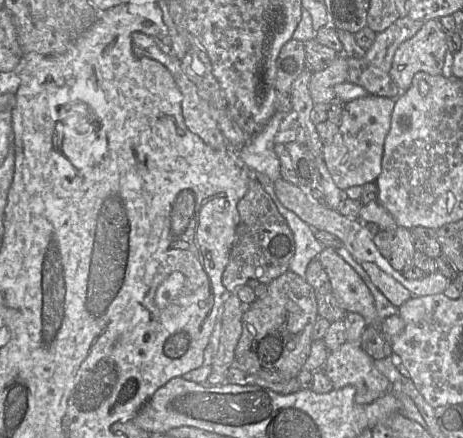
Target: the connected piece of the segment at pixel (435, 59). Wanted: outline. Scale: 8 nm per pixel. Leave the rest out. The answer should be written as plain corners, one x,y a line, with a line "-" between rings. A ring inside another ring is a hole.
438,19
427,20
413,37
400,44
395,51
390,76
401,93
405,92
417,72
426,72
430,75
441,74
446,52
447,40

